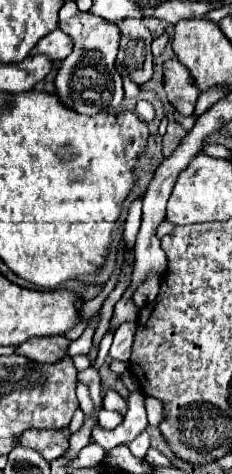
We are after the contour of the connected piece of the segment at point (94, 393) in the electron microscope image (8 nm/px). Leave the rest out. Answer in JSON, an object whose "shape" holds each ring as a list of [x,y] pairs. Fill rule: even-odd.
{"shape":[[[89,366],[87,370],[81,370],[81,372],[79,372],[79,382],[83,382],[83,384],[89,388],[91,398],[93,398],[97,410],[101,410],[103,392],[101,392],[101,384],[99,384],[99,372],[97,372],[93,366]]]}

